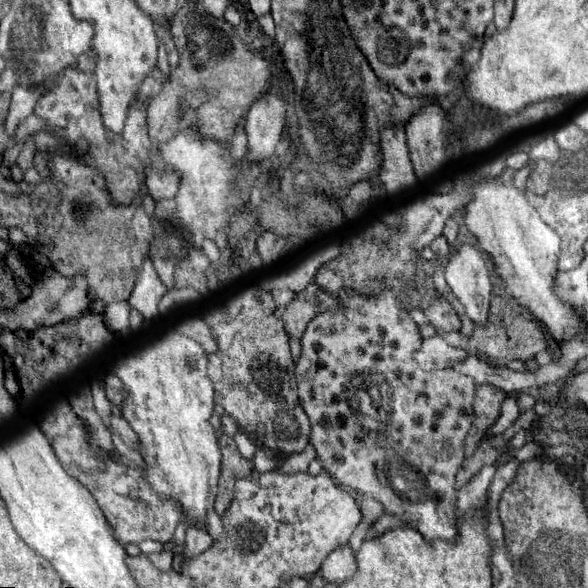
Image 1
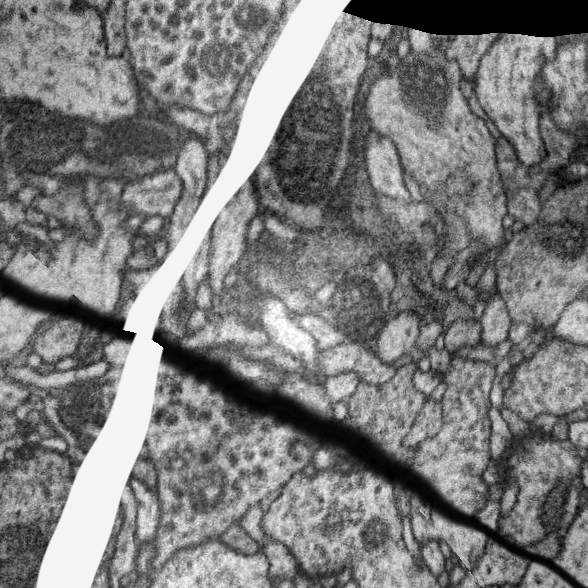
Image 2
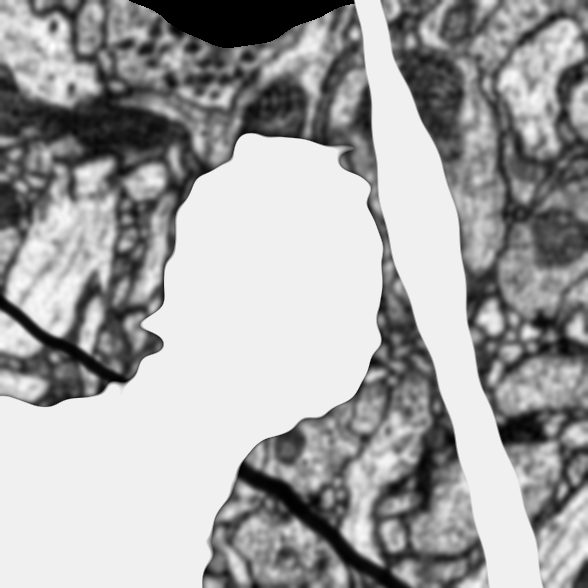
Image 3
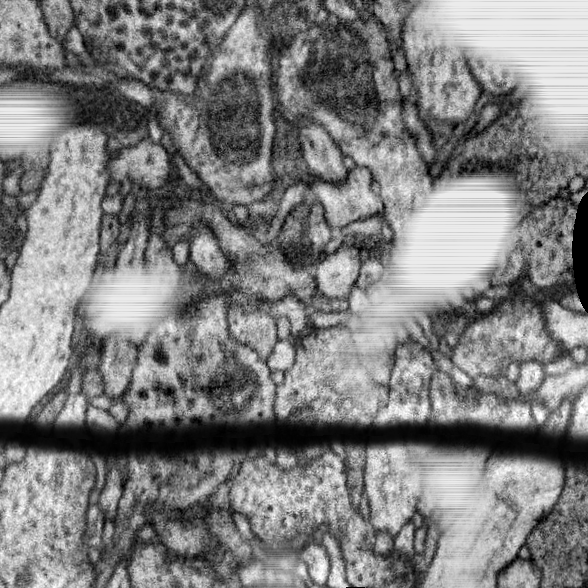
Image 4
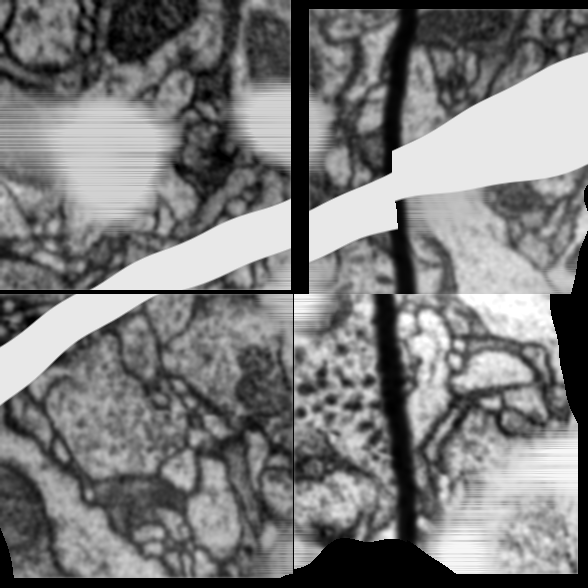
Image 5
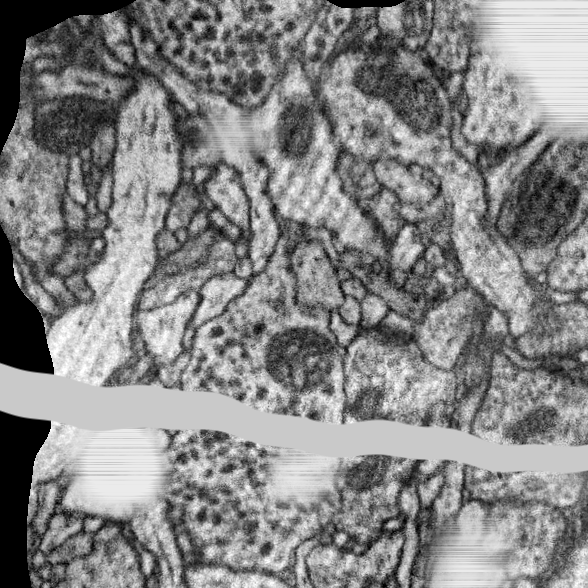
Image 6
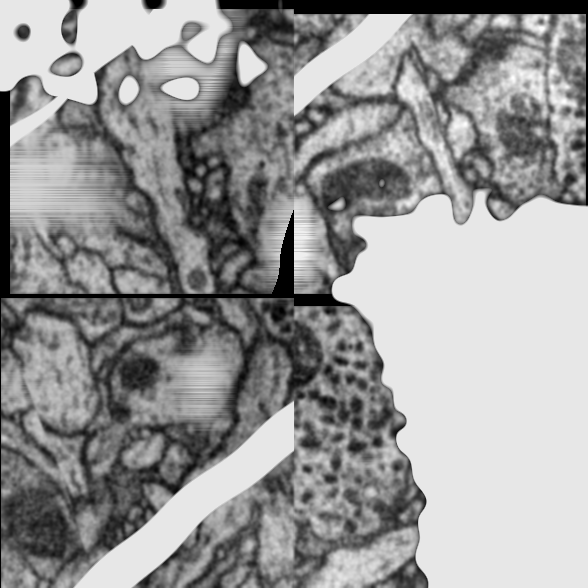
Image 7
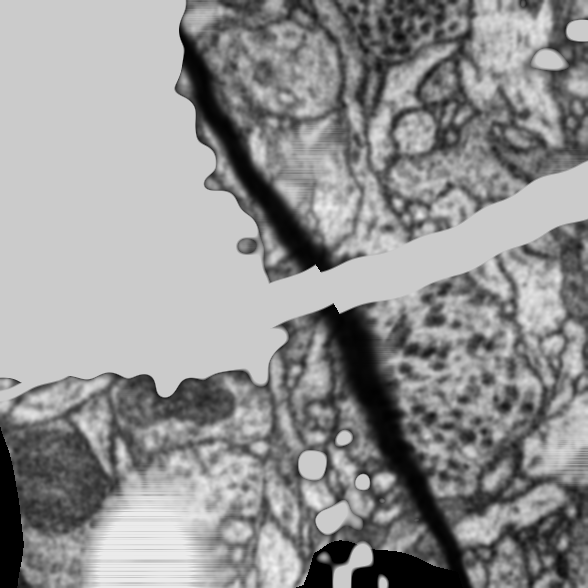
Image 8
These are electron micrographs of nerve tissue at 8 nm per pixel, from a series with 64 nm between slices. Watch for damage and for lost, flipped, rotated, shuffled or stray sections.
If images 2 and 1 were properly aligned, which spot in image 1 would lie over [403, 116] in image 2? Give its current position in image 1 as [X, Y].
[238, 88]

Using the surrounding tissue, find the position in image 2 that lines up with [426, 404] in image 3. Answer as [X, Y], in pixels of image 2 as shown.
[479, 405]

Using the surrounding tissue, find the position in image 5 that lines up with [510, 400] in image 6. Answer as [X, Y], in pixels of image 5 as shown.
[106, 378]

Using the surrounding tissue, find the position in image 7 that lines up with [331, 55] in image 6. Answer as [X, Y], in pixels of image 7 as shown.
[225, 319]

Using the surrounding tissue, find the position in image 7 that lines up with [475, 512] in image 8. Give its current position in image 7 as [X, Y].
[373, 547]

